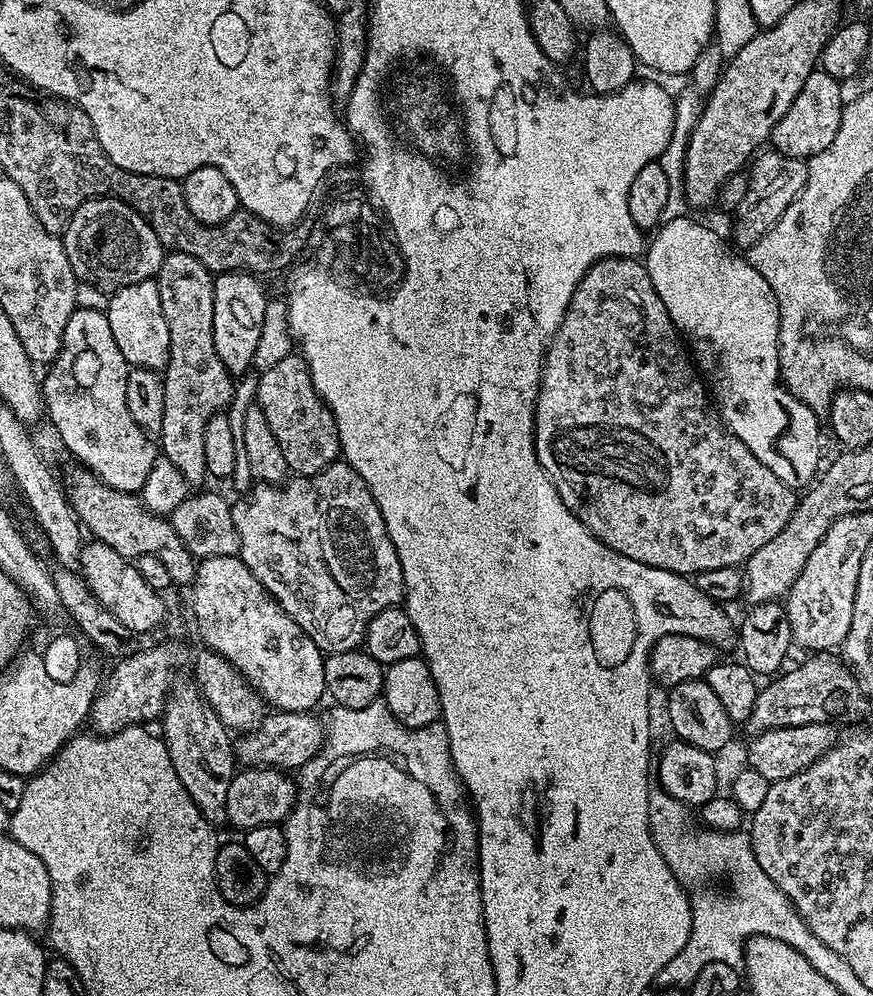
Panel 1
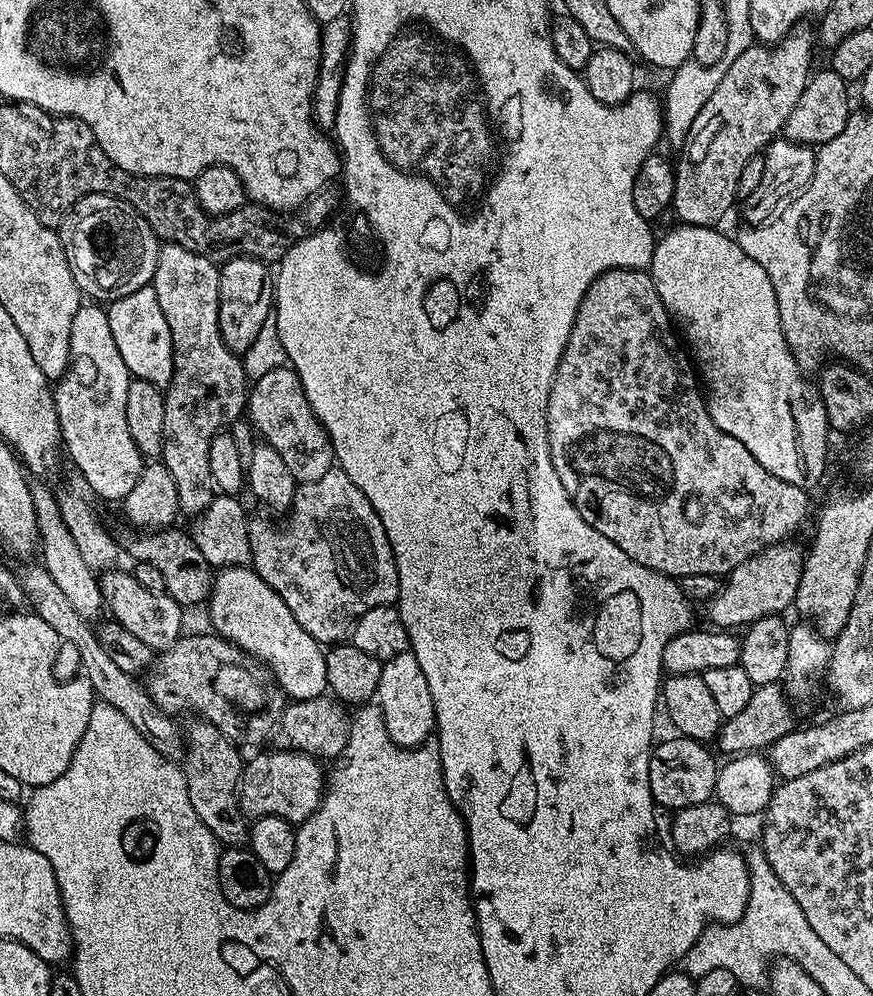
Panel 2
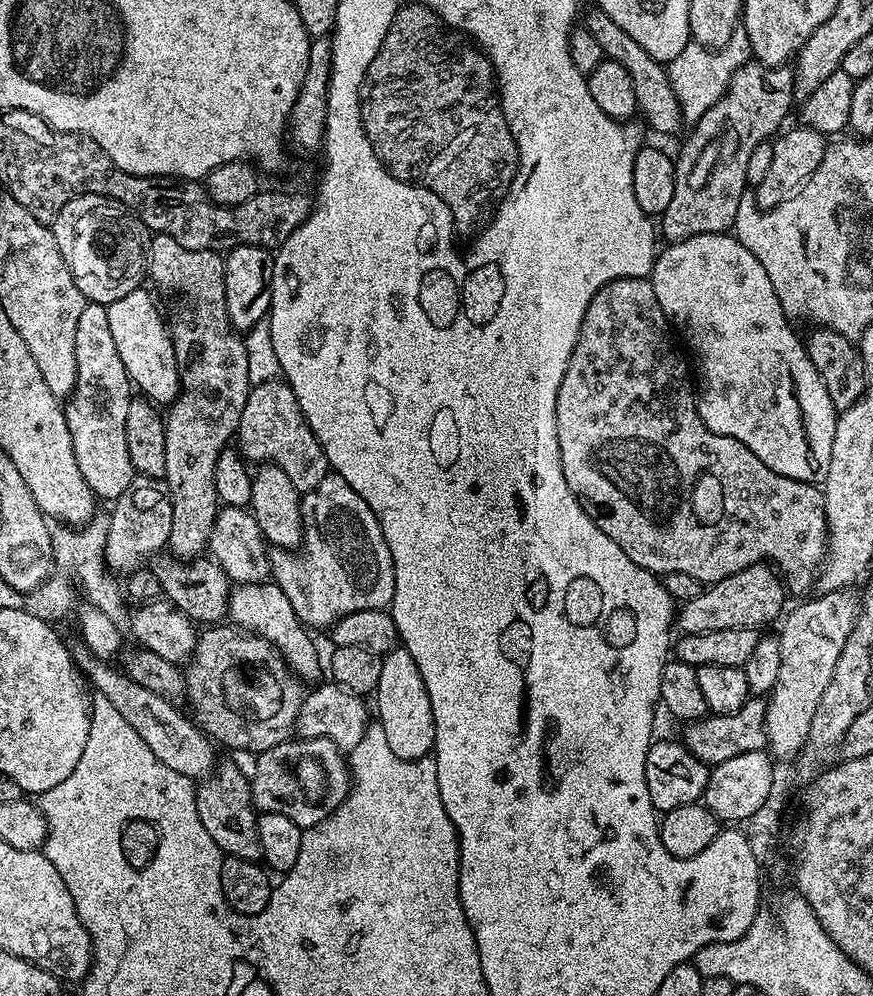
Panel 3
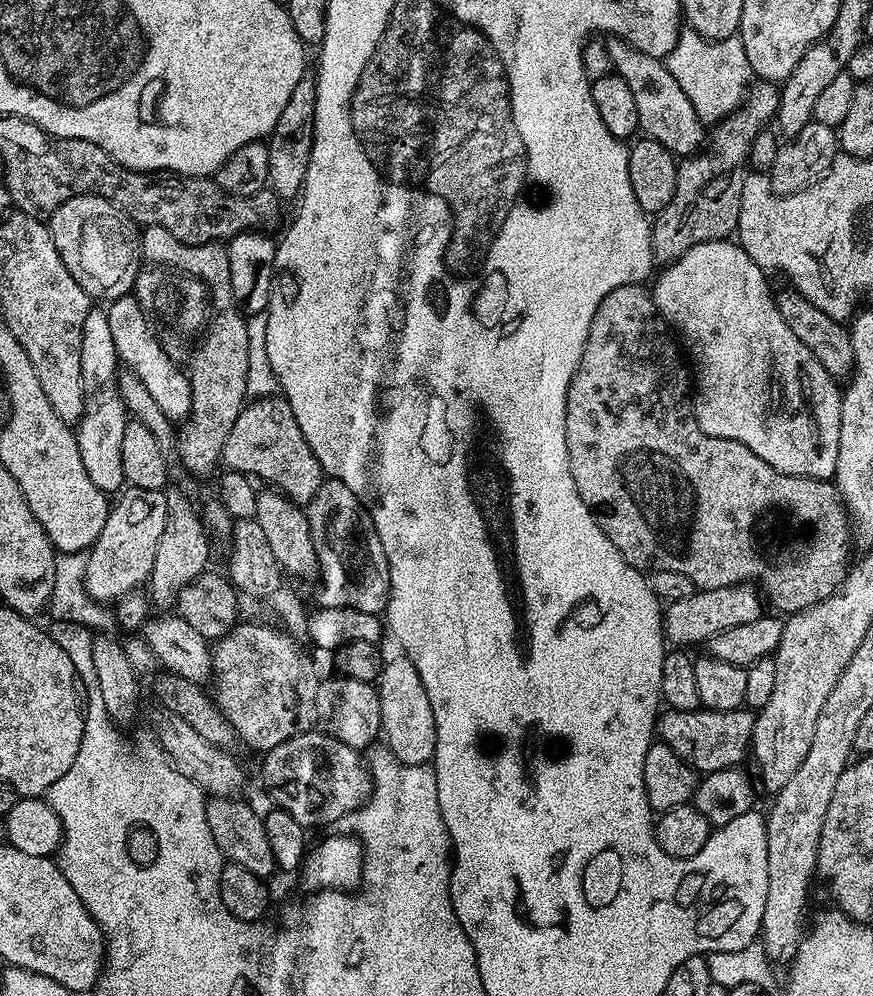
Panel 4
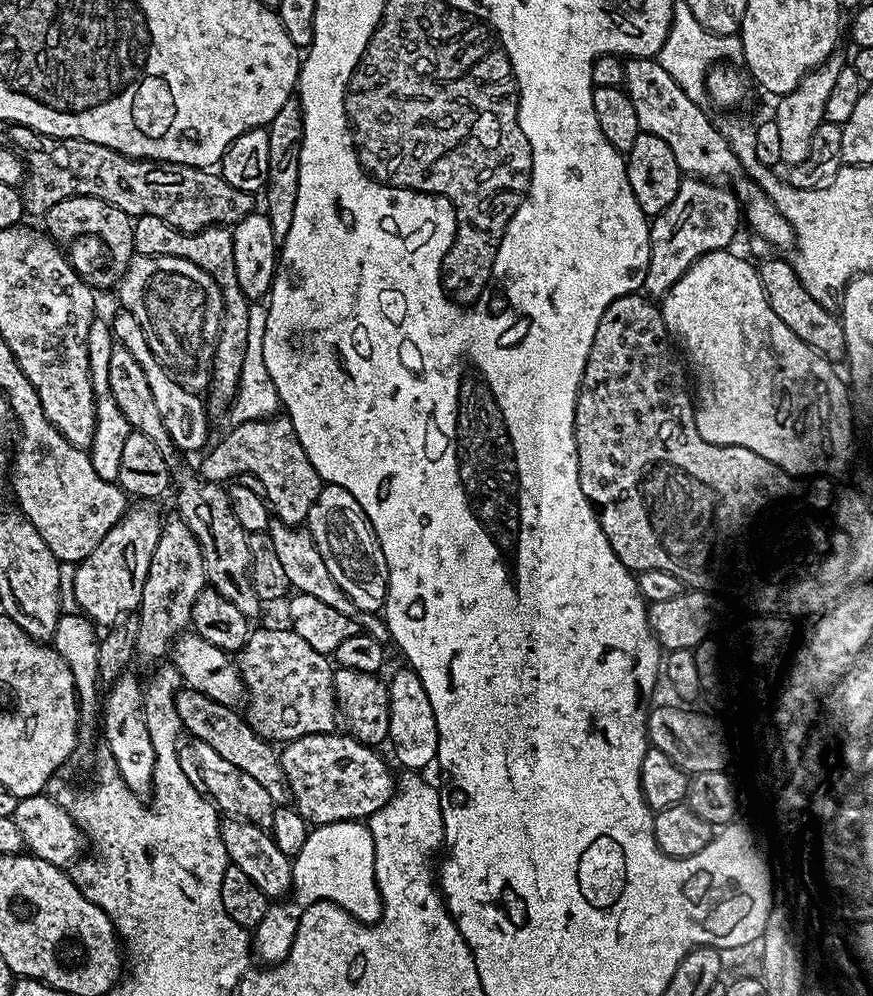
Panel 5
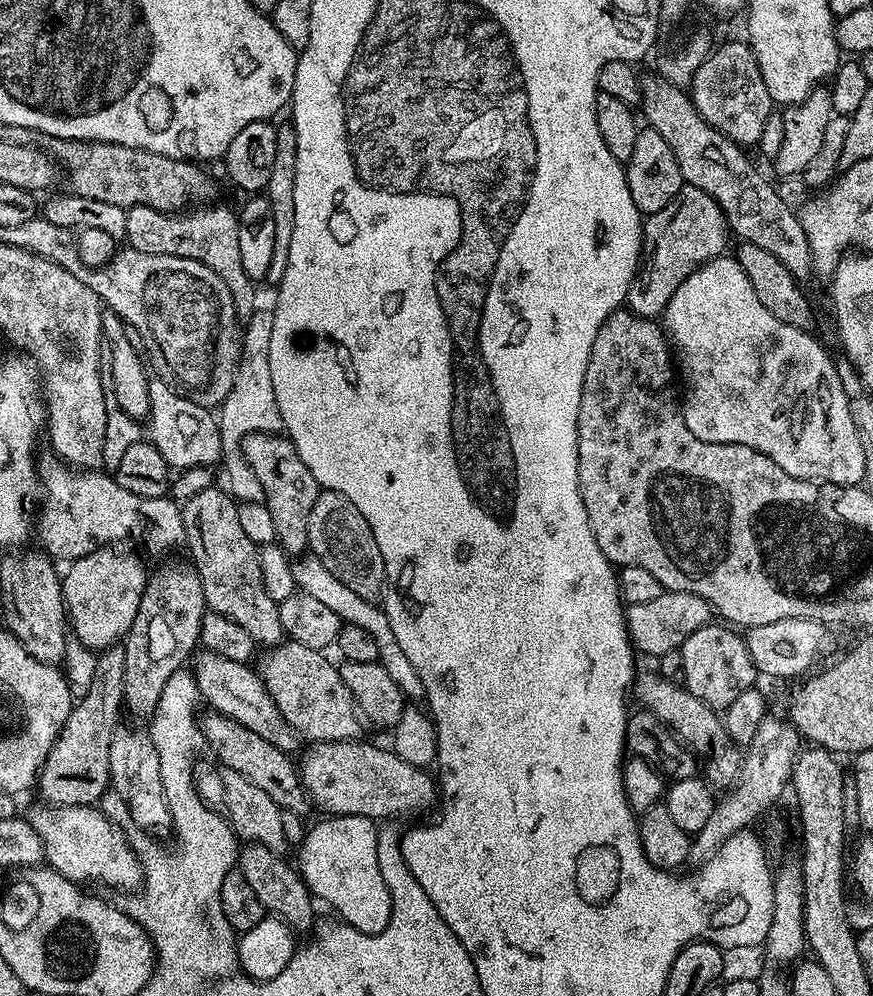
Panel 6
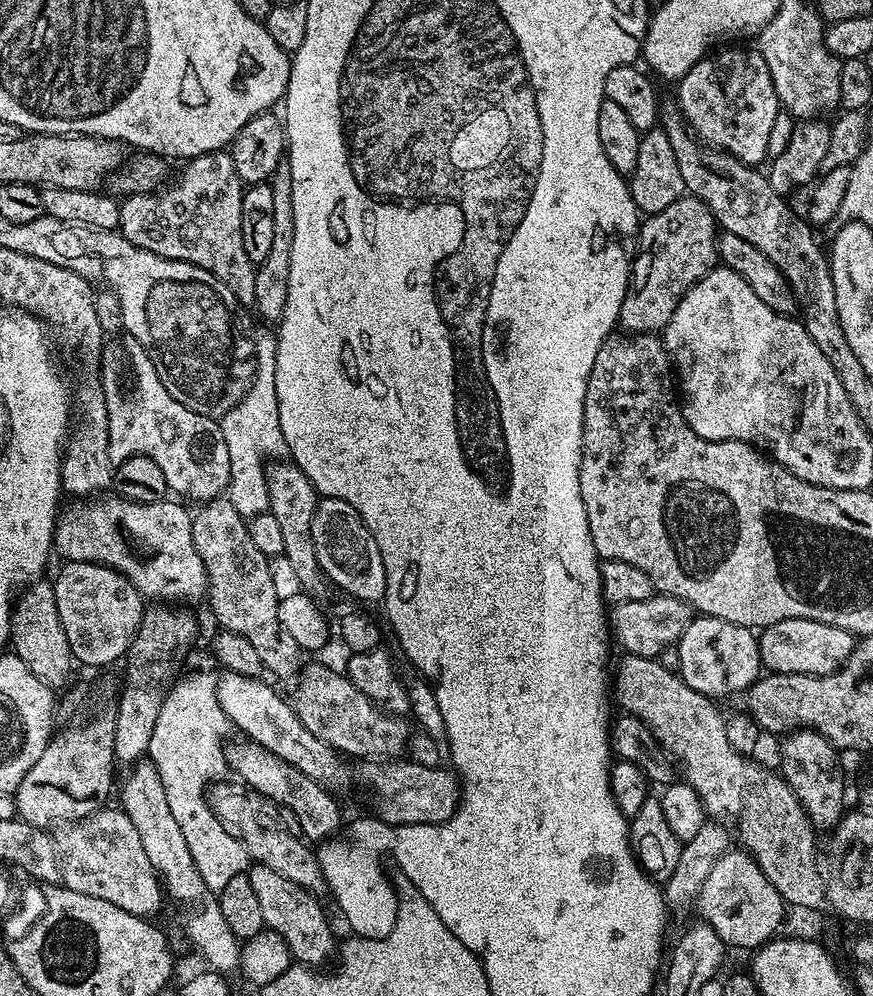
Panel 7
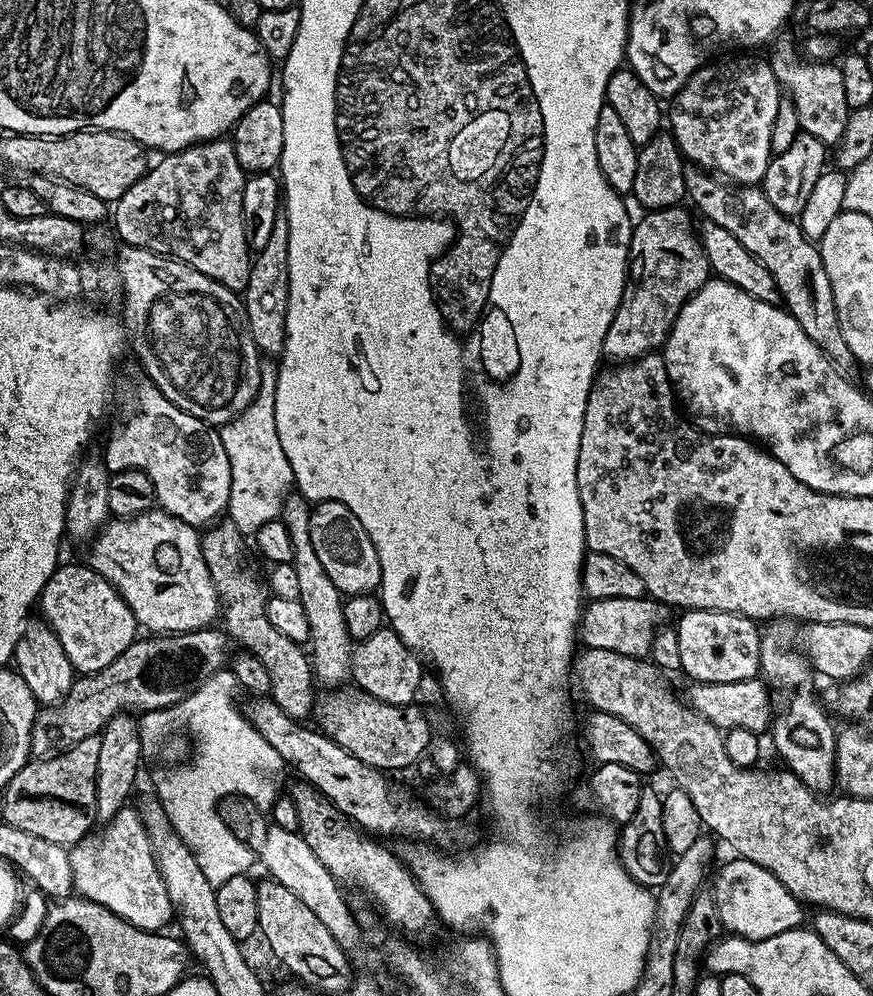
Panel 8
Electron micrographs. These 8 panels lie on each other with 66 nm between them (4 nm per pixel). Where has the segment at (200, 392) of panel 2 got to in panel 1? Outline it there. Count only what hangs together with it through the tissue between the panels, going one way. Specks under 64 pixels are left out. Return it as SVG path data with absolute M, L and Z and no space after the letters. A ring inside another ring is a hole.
M168 252L164 257L160 271L156 273L158 298L162 298L162 314L166 314L166 326L170 326L170 358L168 365L162 369L164 378L164 401L166 410L162 414L162 430L158 433L158 448L174 466L178 466L178 474L189 486L200 486L209 475L205 459L205 443L203 434L206 424L215 415L223 413L232 400L232 384L234 377L222 366L222 358L218 358L218 350L214 350L214 279L198 258L181 252Z

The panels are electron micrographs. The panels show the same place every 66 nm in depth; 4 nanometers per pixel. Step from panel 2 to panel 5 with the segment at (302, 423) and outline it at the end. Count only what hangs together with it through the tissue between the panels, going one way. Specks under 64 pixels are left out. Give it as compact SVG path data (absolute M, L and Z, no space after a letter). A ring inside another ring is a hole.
M276 414L267 419L233 424L228 430L224 441L201 464L198 464L198 474L211 484L218 485L223 485L224 480L230 479L231 476L253 476L260 483L256 484L275 519L282 521L283 524L303 525L310 514L310 506L314 506L318 498L322 481L318 470L310 466L310 458L306 458L306 450L302 450L302 442L298 442L298 434L294 434L294 426L288 421L287 415Z

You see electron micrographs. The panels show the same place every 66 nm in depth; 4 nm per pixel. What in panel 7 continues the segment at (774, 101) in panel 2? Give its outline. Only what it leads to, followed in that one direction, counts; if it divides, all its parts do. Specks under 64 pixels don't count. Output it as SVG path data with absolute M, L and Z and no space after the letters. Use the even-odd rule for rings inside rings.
M679 196L677 200L670 202L670 206L666 206L666 210L651 213L640 225L638 247L632 261L632 275L628 277L626 298L620 307L619 327L628 334L656 334L667 326L680 297L711 268L717 267L717 239L717 222L712 217L711 210L697 196Z

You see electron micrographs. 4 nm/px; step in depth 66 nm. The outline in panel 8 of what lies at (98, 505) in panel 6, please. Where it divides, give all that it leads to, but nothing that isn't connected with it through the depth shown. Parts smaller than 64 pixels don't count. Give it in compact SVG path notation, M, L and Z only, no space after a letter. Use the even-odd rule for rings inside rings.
M167 510L143 512L131 518L112 518L91 541L92 549L86 560L94 571L102 574L119 590L120 596L136 615L136 623L141 629L149 628L152 634L197 632L200 628L209 627L215 621L212 619L215 616L217 619L222 612L214 578L210 578L206 558L202 558L200 537L201 533L194 525L174 518Z

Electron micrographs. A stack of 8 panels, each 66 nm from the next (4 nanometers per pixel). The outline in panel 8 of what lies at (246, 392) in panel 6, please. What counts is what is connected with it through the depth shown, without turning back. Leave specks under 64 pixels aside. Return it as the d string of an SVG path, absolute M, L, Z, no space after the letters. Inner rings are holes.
M266 360L261 363L260 388L254 402L245 412L219 429L230 461L231 490L226 514L246 536L255 535L264 524L283 513L284 497L289 495L295 483L293 470L282 451L282 442L278 439L275 425L277 370L275 361Z

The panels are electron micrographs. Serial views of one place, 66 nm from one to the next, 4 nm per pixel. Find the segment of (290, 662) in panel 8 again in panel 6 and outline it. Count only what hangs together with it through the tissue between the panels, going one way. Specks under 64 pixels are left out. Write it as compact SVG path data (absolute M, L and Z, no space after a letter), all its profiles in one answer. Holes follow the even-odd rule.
M213 486L202 490L198 494L194 494L194 498L183 501L182 504L184 540L186 545L188 544L189 550L192 551L190 560L202 582L204 603L211 611L222 614L226 618L230 618L230 622L242 626L242 630L246 630L246 634L250 634L250 638L256 645L275 646L281 643L286 635L279 618L279 605L266 592L260 565L260 548L246 536L241 523L238 522L237 501L227 491L219 492L218 488Z

